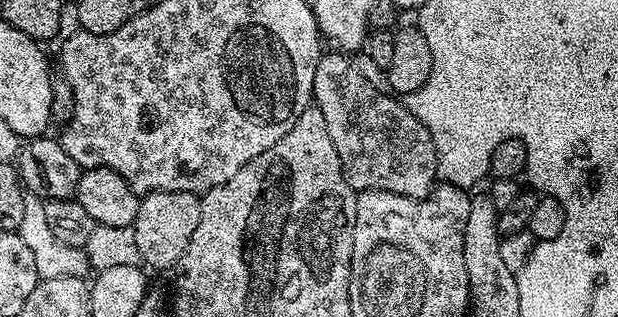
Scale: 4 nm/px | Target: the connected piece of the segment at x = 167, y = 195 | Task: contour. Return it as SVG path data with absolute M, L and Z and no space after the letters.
M154 190L151 194L142 195L135 225L132 226L142 265L152 271L178 267L185 248L189 248L189 240L193 240L197 220L201 220L202 207L200 195L189 192Z

